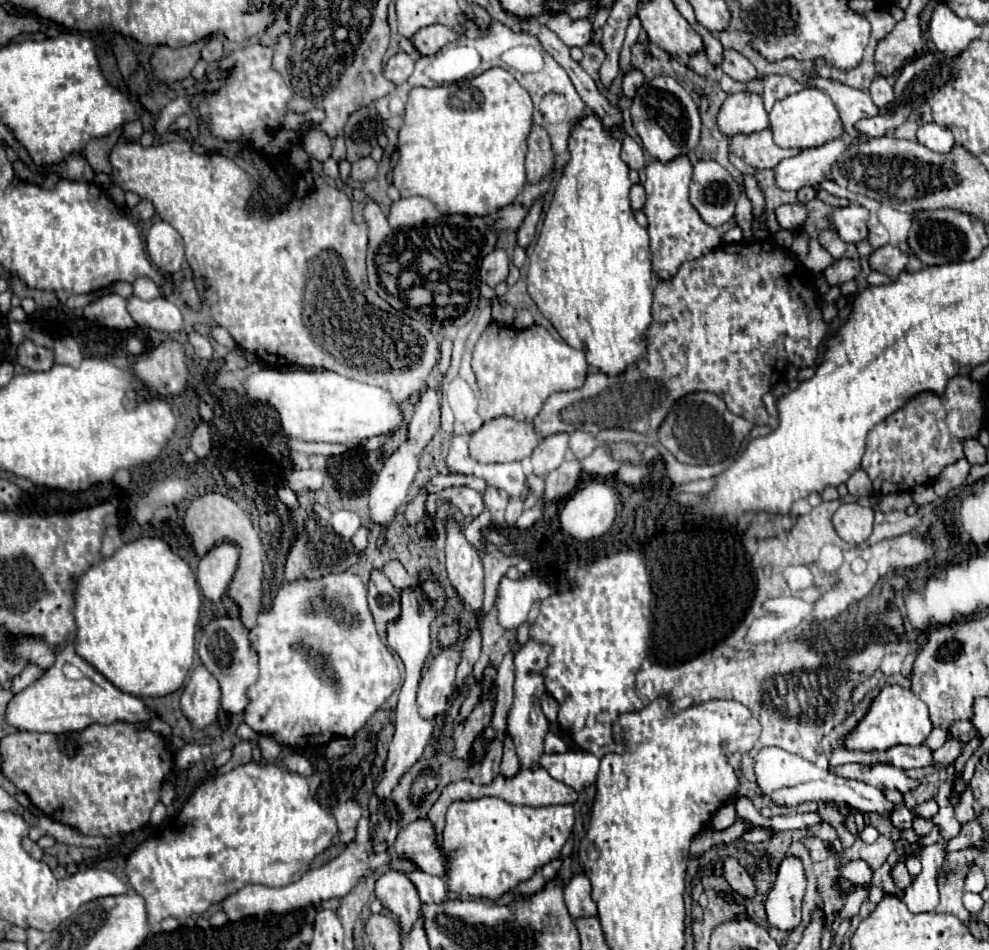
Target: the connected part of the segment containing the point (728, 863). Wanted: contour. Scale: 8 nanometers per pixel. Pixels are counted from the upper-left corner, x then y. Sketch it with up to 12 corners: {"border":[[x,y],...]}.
{"border":[[735,857],[725,859],[725,879],[739,895],[753,899],[755,883]]}

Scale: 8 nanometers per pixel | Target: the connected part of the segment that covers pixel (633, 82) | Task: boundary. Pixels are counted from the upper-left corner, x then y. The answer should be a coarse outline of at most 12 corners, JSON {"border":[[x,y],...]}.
{"border":[[639,69],[623,77],[623,95],[633,97],[645,77]]}

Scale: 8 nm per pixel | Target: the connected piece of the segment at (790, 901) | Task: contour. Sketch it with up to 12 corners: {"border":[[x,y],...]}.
{"border":[[783,859],[765,901],[771,927],[799,927],[805,885],[801,861]]}

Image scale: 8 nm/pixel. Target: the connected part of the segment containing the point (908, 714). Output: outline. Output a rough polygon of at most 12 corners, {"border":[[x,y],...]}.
{"border":[[885,685],[857,727],[849,751],[925,743],[933,723],[917,693]]}

